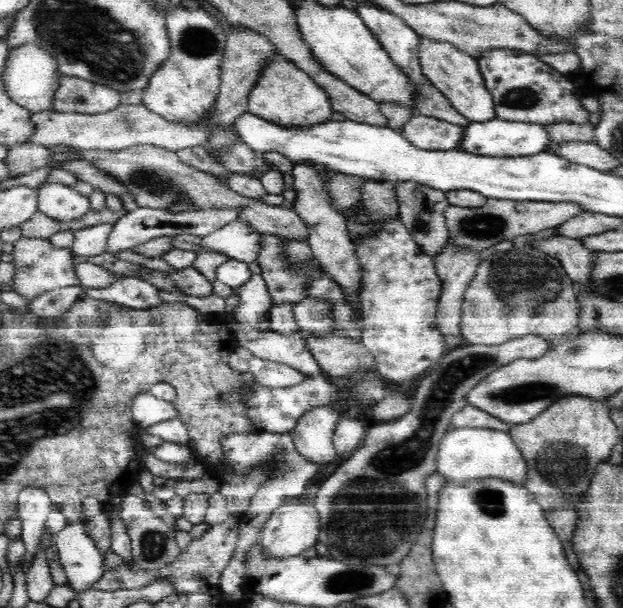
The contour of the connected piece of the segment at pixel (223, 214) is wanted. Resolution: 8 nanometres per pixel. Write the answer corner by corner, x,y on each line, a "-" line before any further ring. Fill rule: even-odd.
138,207
134,211
123,215
121,219
117,219
114,223
113,231
111,231
107,239
106,252
117,253
125,249
133,249
142,245
147,241
156,238
171,238
175,235
195,235
196,237
207,237
221,229
225,225
236,221
239,217
239,210
229,209
211,209
201,211
185,211
185,213
172,213
165,209
152,209
147,207

